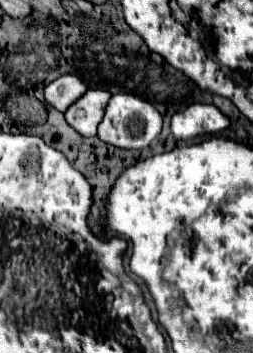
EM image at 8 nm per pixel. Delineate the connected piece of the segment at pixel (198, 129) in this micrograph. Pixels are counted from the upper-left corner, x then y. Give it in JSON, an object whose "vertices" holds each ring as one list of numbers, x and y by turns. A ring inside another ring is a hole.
{"vertices":[[189,104,171,116,171,132,177,140,189,140,199,134,217,134,229,126,229,118,213,104]]}

